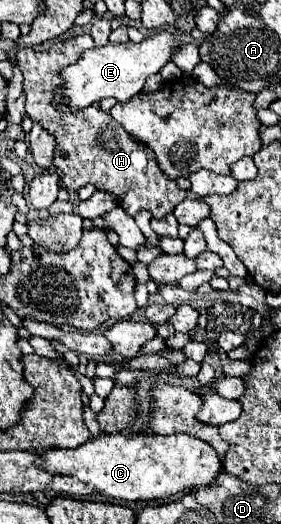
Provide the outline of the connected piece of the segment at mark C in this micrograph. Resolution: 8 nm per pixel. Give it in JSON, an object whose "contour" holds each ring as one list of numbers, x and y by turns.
{"contour":[[101,433,99,437,91,437,89,443,83,443,77,449,57,449,57,451,45,451,41,453,41,467,45,467,51,473,59,475,71,475,85,483,91,483,97,487,101,495,117,497,121,501,151,501,151,499,167,499,171,495,177,495,185,489,193,491,197,487,213,485,217,475,223,471,223,461,217,455,213,447,203,443,201,439,189,437,189,435,123,435,123,433]]}

